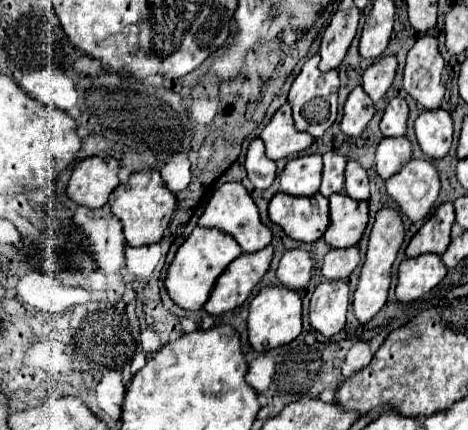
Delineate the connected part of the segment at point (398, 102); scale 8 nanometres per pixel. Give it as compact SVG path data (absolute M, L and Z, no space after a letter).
M403 97L391 99L381 119L381 133L385 137L403 137L407 131L407 117L409 117L407 101Z

